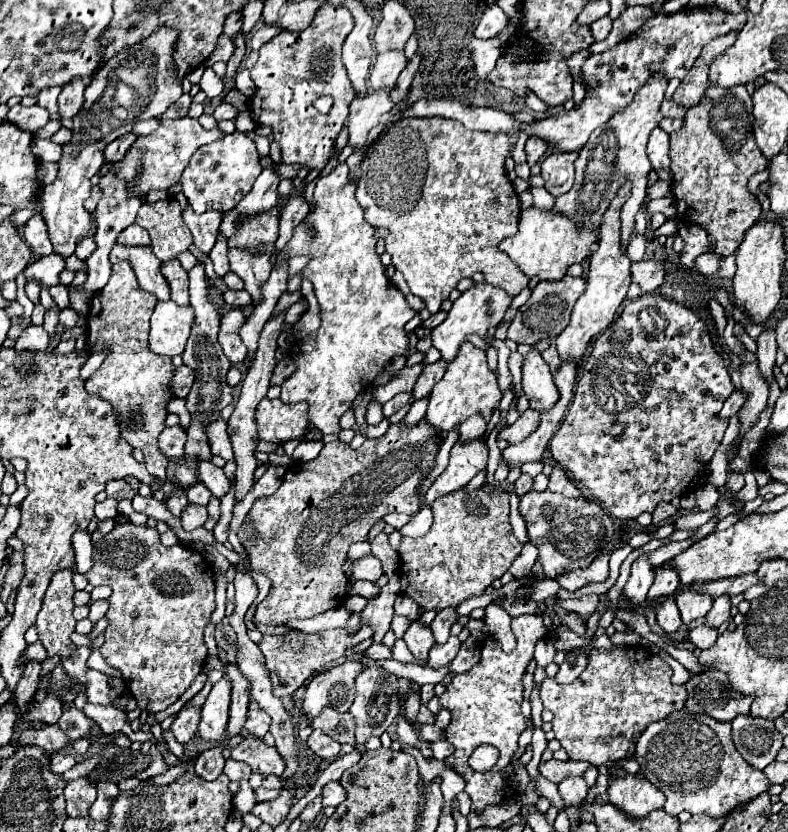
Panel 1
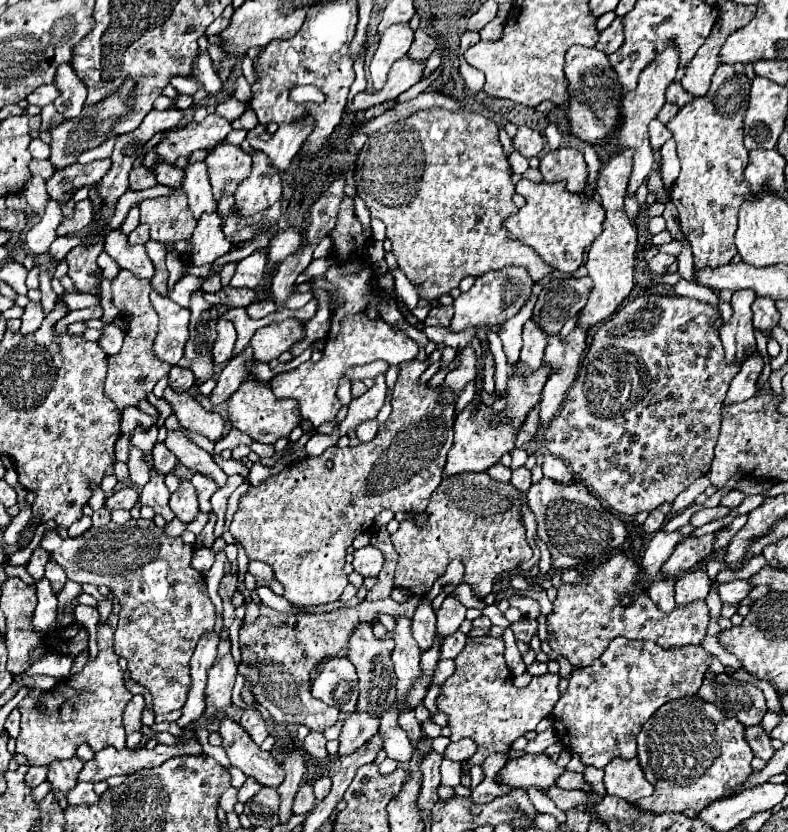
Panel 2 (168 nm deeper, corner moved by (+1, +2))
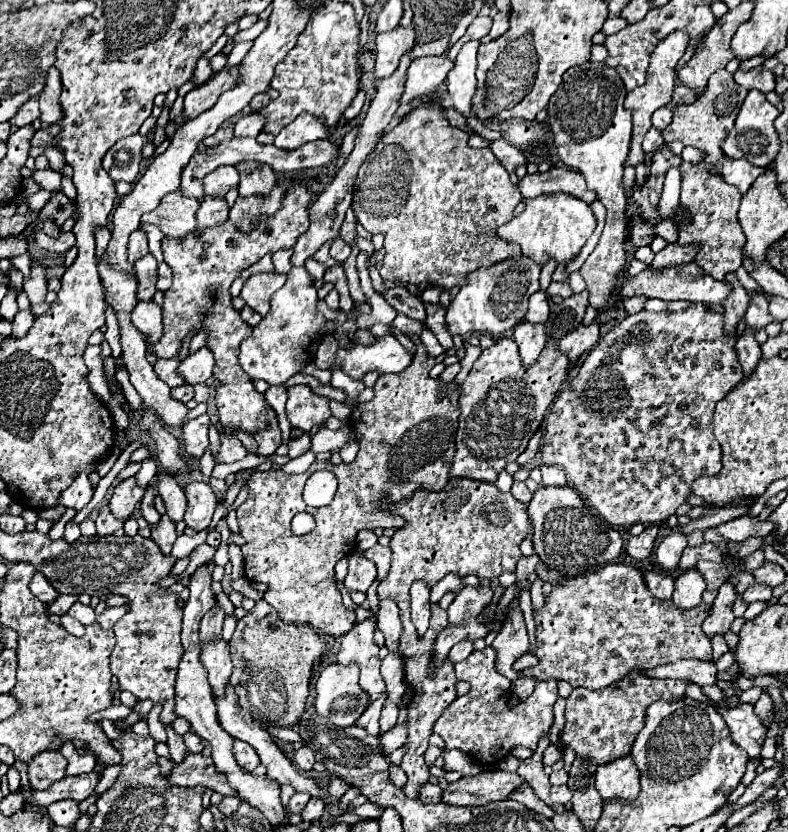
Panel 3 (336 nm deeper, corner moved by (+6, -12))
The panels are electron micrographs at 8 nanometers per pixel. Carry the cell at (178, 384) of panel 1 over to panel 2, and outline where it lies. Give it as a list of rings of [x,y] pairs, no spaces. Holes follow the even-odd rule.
[[[174,366],[174,368],[170,370],[170,386],[172,386],[176,392],[186,392],[192,384],[194,384],[194,374],[192,374],[192,370],[186,370],[186,368],[180,368],[180,366]]]

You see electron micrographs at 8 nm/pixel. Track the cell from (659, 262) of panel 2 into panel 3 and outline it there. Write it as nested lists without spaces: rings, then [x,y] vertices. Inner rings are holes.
[[[667,244],[661,252],[655,254],[651,268],[653,270],[665,270],[669,266],[681,266],[681,264],[689,264],[693,260],[693,256],[697,254],[697,246],[689,244],[689,246],[679,246],[679,244]]]

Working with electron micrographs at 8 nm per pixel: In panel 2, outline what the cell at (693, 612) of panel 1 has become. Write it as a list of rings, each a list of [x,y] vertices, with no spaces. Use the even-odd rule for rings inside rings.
[[[696,568],[686,572],[676,580],[676,604],[682,606],[694,600],[704,600],[710,592],[710,586],[712,586],[712,580],[708,578],[706,570]]]

